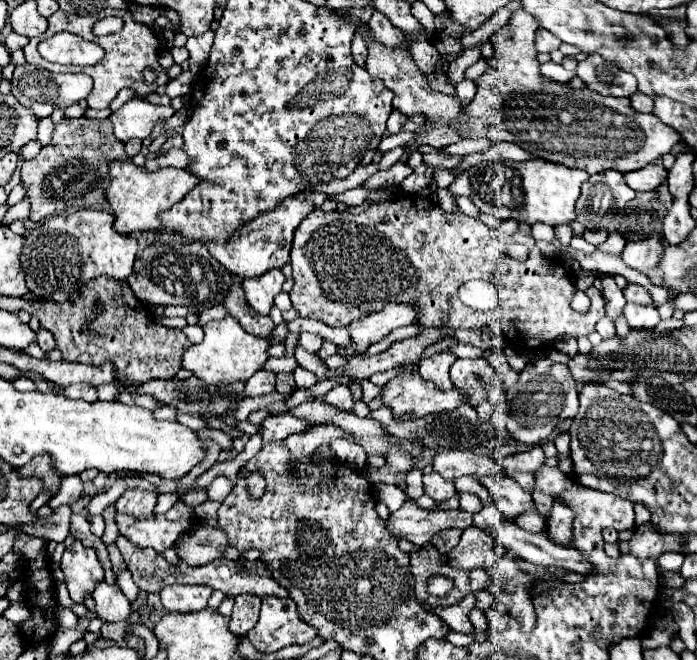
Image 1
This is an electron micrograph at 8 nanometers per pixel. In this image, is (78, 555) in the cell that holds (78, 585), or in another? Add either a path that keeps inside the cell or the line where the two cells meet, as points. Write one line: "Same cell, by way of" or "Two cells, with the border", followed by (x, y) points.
Same cell, by way of (79, 570)

